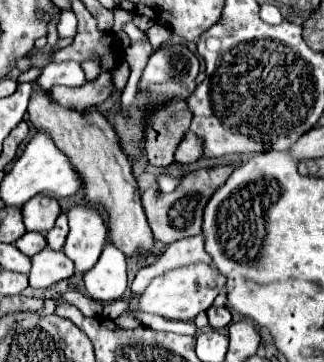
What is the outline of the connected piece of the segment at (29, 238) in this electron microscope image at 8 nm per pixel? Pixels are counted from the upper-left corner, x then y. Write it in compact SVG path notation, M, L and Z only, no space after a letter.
M27 231L21 239L17 239L17 249L21 249L27 257L33 257L35 253L43 251L47 247L47 241L41 233L33 233L33 231Z

